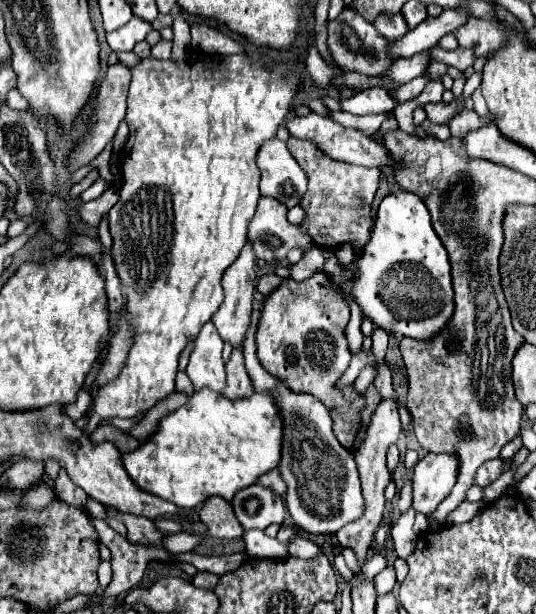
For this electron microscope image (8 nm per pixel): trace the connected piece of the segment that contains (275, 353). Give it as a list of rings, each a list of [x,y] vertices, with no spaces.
[[[315,273],[303,281],[293,281],[291,277],[283,279],[281,285],[267,295],[261,311],[261,319],[257,325],[257,357],[265,371],[269,371],[275,379],[285,381],[293,393],[309,393],[317,397],[323,405],[331,409],[333,417],[333,431],[341,445],[349,451],[355,451],[359,443],[363,441],[365,429],[369,425],[371,413],[375,411],[379,403],[379,395],[375,387],[369,387],[367,395],[359,395],[353,387],[347,387],[345,391],[337,391],[335,383],[341,377],[341,373],[347,369],[351,361],[351,353],[345,339],[345,327],[349,323],[349,305],[343,299],[343,295],[331,285],[329,277],[325,273]]]

